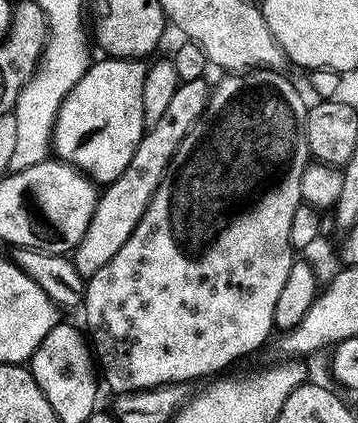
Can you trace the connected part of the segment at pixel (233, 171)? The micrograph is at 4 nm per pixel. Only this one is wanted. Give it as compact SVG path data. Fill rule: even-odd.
M257 69L247 73L229 74L217 87L215 84L208 101L208 110L176 150L172 164L164 174L162 185L154 193L138 229L134 229L130 241L122 245L118 257L114 257L114 261L110 261L110 265L106 265L106 269L98 272L87 284L82 314L88 322L86 331L94 348L103 382L106 387L108 382L113 396L138 394L172 384L192 385L195 379L211 380L221 376L224 373L222 371L234 366L239 359L262 350L264 342L274 335L274 309L278 309L278 297L282 297L282 289L286 289L286 280L290 277L294 262L291 225L294 215L304 203L302 173L310 165L308 142L304 136L310 107L309 104L304 104L299 89L286 76L280 74L284 73L276 69Z

